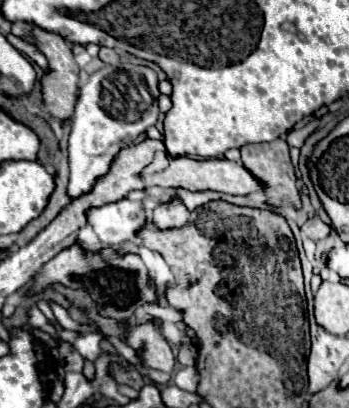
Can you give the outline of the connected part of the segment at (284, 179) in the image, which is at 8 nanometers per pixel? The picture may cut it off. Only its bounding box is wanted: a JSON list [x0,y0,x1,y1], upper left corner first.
[241,139,301,207]

